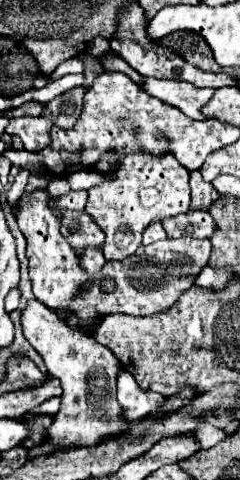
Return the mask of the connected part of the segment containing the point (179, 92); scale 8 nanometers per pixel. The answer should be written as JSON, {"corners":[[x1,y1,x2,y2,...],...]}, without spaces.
{"corners":[[151,77,145,79,141,87,149,95,161,99,163,103,181,109,183,113,187,113,187,117,201,119,201,121,207,119,201,113,203,105,207,105,207,101,211,101,211,97,215,95,215,89,189,85,185,81,167,81,167,79,151,79]]}

